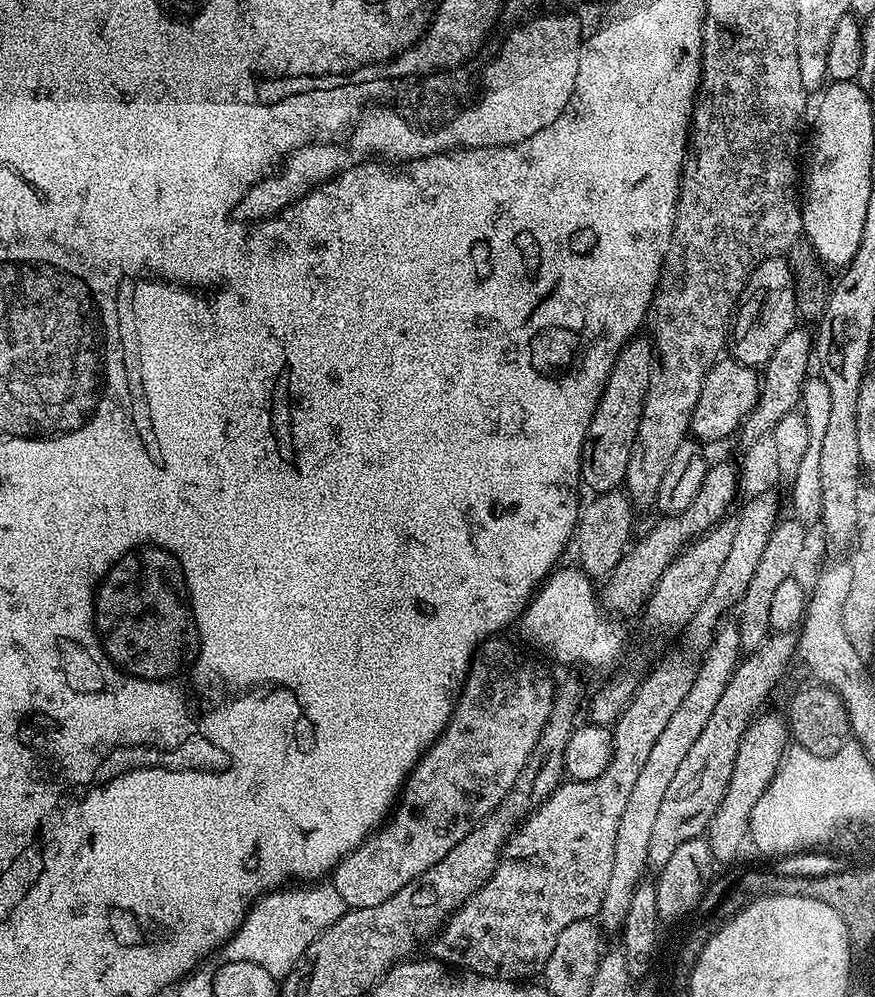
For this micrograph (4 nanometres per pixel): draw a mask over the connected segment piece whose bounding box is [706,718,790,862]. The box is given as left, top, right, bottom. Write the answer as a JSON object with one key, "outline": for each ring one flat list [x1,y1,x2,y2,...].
{"outline":[[756,718,749,725,748,729,745,732,745,736,741,740,741,745,738,746,738,754,736,759,734,759,734,768,733,773,730,775,730,782,726,788,725,796,722,798,721,804,717,808,717,812,714,814,712,820,708,824,708,828,706,831,706,839,708,841,708,845,712,847,712,859,713,861,720,862,720,860,732,860,736,855,740,852,740,847,743,846,744,840,746,844,746,837,750,832,750,821,752,818,752,811,754,810,754,806,758,806,758,798,762,798,762,794,766,790,766,786,770,786,770,782,775,778,776,771,780,769,780,764,784,761,784,753,790,744,790,728,783,724,780,720,761,720,761,718]]}

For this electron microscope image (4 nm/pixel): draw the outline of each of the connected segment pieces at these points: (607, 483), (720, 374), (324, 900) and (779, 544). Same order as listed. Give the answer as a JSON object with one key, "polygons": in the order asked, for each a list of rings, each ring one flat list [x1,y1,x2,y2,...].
{"polygons":[[[633,338,624,345,616,356,614,366,608,375,606,386,602,390,602,398,594,410,594,418,590,418,588,433,584,439,584,449,580,455,580,478,589,493,615,492,623,485,626,478,626,466,630,466,630,450,636,445,638,438,638,422,642,418,644,399,648,388,652,385,654,375,654,344,651,339]],[[731,358,717,360,708,371,702,382,702,394,698,394,698,402,692,411,690,432,696,440,724,440,732,431,743,425,760,397,761,373,757,369,739,364]],[[308,882,303,886,285,886,277,891,267,892,248,909,248,914,241,922,235,936,223,945,223,959,254,962,262,966,262,970,266,970,271,976,283,978,306,954,310,942,314,942,314,938,318,938,327,928,334,926,334,922,338,922,338,918,342,918,345,911,346,905,342,902,342,894,338,894,338,890,331,882]],[[787,518,779,521,775,530,771,532,770,540,762,552,761,561,754,572,753,578,747,587,746,594,740,600,737,628,739,630,741,645,747,649,754,649,766,639,771,631,769,626,771,599,778,590,781,582,791,579,806,548,807,527,798,519]]]}

